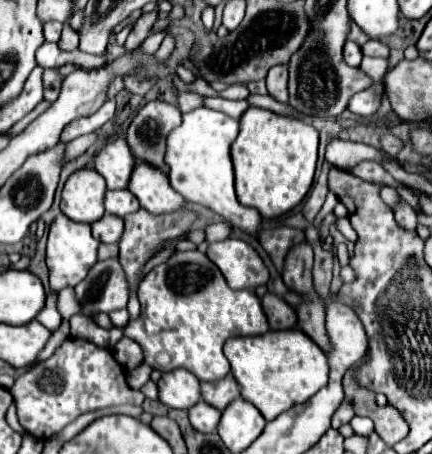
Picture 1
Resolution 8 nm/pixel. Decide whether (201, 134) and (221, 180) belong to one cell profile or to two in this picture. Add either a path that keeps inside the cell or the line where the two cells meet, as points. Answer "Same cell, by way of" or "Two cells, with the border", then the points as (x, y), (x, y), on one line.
Same cell, by way of (213, 157)

